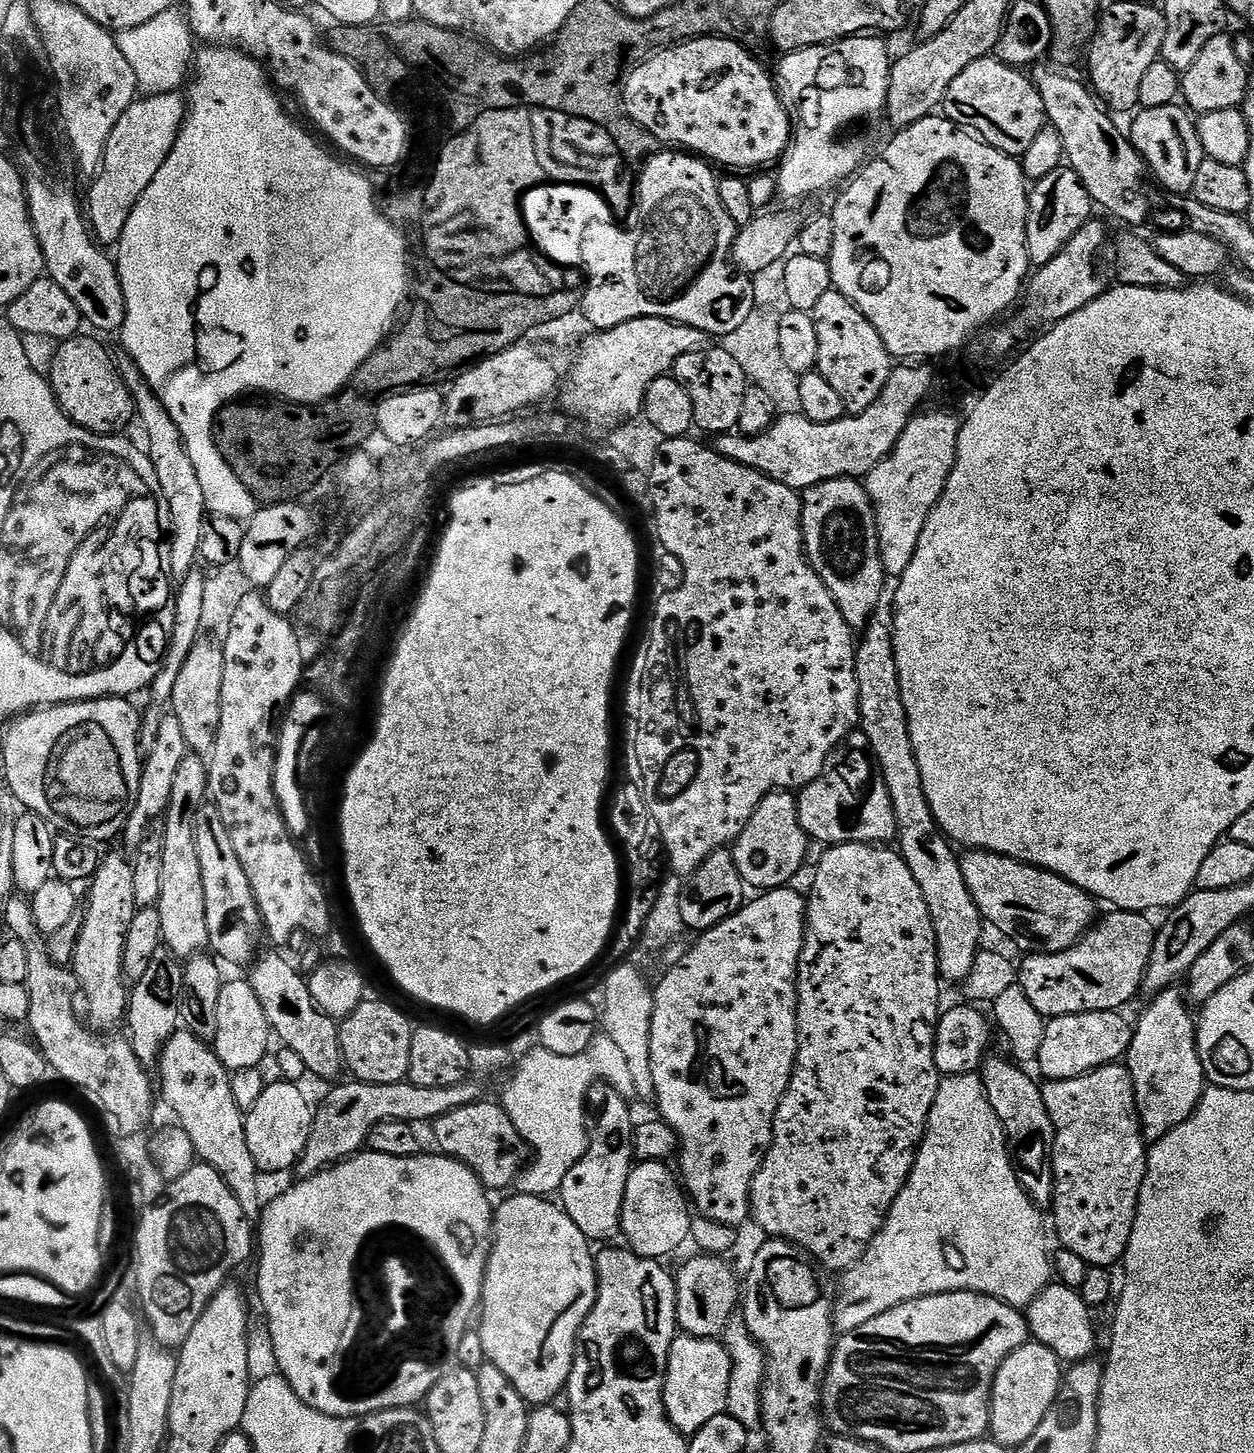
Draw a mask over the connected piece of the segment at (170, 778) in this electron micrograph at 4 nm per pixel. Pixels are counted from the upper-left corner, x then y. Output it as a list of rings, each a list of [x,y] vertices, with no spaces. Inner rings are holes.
[[[171,714],[161,715],[158,739],[154,741],[154,750],[150,750],[143,757],[136,804],[132,807],[132,813],[122,833],[125,849],[134,850],[142,846],[142,842],[153,831],[152,823],[156,819],[157,823],[167,813],[170,794],[174,794],[174,778],[178,774],[178,766],[182,764],[182,758],[189,754],[188,743],[182,734],[182,726],[178,723],[178,718]]]

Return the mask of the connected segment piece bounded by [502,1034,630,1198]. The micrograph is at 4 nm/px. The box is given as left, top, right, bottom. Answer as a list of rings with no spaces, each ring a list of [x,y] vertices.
[[[598,1034],[592,1039],[592,1044],[582,1054],[573,1056],[563,1056],[554,1054],[550,1050],[539,1046],[533,1046],[528,1053],[520,1060],[520,1065],[516,1068],[516,1073],[512,1076],[512,1081],[504,1088],[504,1100],[502,1107],[514,1122],[518,1134],[522,1134],[525,1145],[530,1149],[531,1160],[516,1179],[514,1188],[522,1196],[543,1196],[551,1197],[551,1192],[559,1193],[564,1187],[566,1174],[574,1170],[574,1166],[586,1154],[590,1139],[590,1116],[586,1111],[588,1094],[593,1091],[596,1076],[621,1076],[627,1078],[630,1074],[629,1067],[626,1066],[625,1055],[618,1050],[617,1043],[605,1034]]]

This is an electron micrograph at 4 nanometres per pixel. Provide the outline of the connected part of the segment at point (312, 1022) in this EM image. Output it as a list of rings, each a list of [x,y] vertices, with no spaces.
[[[266,952],[251,965],[250,983],[254,994],[258,994],[258,1002],[262,1002],[262,1010],[266,1010],[269,1029],[283,1047],[295,1050],[302,1057],[309,1072],[326,1081],[335,1081],[335,1076],[342,1072],[337,1021],[322,1012],[314,998],[310,998],[308,981],[291,959],[283,960],[276,952]]]

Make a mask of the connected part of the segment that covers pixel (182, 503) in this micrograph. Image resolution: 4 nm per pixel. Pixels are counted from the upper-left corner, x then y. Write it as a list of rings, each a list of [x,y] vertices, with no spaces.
[[[126,354],[115,357],[116,369],[128,392],[132,396],[134,416],[144,427],[144,436],[150,438],[148,457],[154,466],[154,474],[158,474],[158,486],[162,486],[162,494],[166,498],[166,506],[170,506],[170,566],[176,578],[188,576],[197,565],[200,551],[198,541],[202,539],[202,518],[208,512],[206,500],[202,494],[202,486],[198,486],[198,476],[194,464],[190,462],[184,450],[184,439],[168,411],[160,405],[160,400],[152,395],[150,386],[142,378],[142,370]]]

